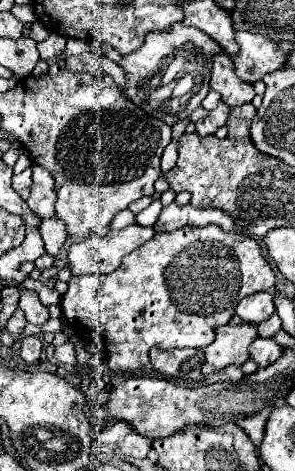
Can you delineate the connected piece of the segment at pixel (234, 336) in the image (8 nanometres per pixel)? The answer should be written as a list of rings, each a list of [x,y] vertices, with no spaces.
[[[242,322],[236,326],[230,326],[230,324],[220,326],[216,330],[214,342],[204,348],[206,358],[212,358],[206,362],[218,370],[232,364],[242,366],[250,358],[248,348],[256,338],[258,338],[258,328],[254,324]]]

